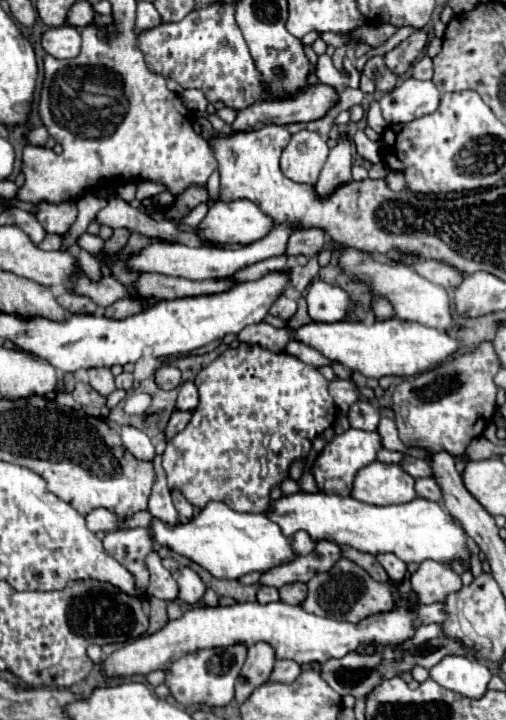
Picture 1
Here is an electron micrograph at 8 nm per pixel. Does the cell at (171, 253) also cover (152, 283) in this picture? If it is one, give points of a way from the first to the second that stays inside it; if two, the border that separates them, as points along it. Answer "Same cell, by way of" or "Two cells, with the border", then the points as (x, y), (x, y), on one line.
Two cells, with the border (142, 273), (159, 273), (167, 276), (176, 276), (181, 278), (188, 278), (189, 280), (198, 281), (231, 277)

